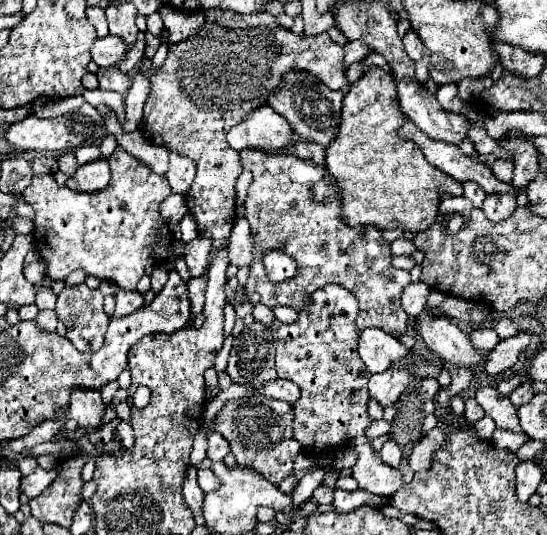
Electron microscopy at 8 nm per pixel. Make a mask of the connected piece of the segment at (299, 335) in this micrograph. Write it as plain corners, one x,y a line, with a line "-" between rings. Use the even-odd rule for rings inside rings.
329,284
305,298
299,318
293,324
273,320
271,334
277,346
277,374
279,378
287,378
301,388
301,398
293,404
293,432
305,452
317,458
329,450
335,452
341,450
341,446
353,444
359,456
353,466
353,478
359,482
359,488
371,494
393,496
403,486
401,472
385,466
363,434
371,424
371,418
367,416
367,382
371,374
365,370
365,364
357,354
357,310
357,298
353,298
349,290
-
347,436
351,436
351,440
345,440

